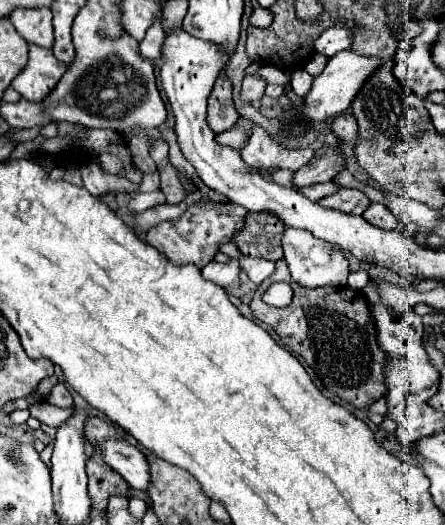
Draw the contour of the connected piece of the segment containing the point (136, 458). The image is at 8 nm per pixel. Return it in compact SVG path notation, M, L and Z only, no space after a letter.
M108 440L102 444L104 460L120 472L120 476L134 488L146 492L150 484L150 472L148 472L148 460L146 456L132 446L126 440Z

